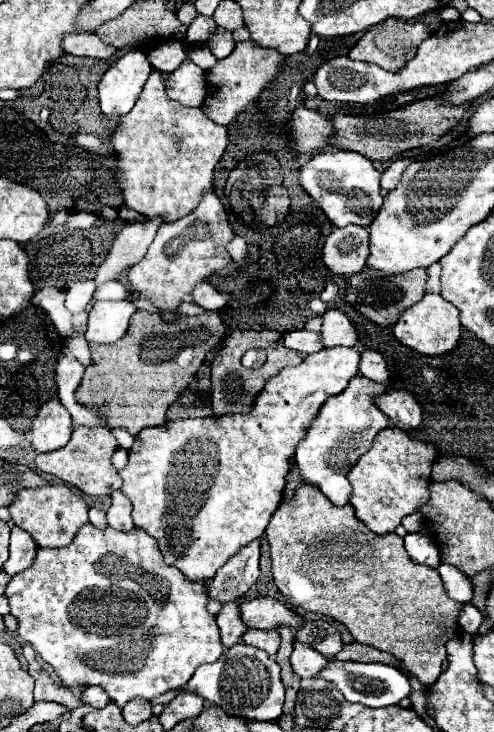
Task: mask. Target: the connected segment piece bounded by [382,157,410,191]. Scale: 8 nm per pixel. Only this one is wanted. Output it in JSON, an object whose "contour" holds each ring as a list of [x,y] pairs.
{"contour":[[[406,157],[392,161],[390,167],[382,173],[382,189],[384,189],[384,191],[392,191],[392,189],[398,185],[398,181],[400,181],[400,177],[402,177],[402,171],[404,171],[408,165],[410,165],[410,159],[406,159]]]}

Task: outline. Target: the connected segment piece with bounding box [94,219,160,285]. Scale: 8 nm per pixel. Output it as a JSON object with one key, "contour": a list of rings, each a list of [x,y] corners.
{"contour":[[[148,219],[138,223],[126,223],[118,233],[106,261],[98,267],[94,283],[102,285],[106,281],[112,281],[122,271],[128,271],[132,265],[136,265],[148,251],[148,245],[152,243],[158,227],[160,221],[148,221]]]}

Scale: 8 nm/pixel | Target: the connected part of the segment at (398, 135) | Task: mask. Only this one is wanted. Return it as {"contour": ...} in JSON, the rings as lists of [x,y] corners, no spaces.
{"contour":[[[424,99],[408,105],[406,109],[396,109],[392,113],[380,117],[354,117],[354,115],[332,115],[334,133],[330,135],[332,147],[344,151],[358,151],[370,161],[390,161],[400,153],[416,147],[428,147],[444,133],[448,133],[464,115],[468,105],[452,107],[452,105],[438,105],[436,99]]]}

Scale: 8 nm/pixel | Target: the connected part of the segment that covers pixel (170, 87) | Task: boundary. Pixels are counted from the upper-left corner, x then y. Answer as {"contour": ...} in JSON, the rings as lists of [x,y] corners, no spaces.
{"contour":[[[186,59],[166,81],[166,93],[188,107],[202,107],[206,97],[206,75],[204,71]]]}

